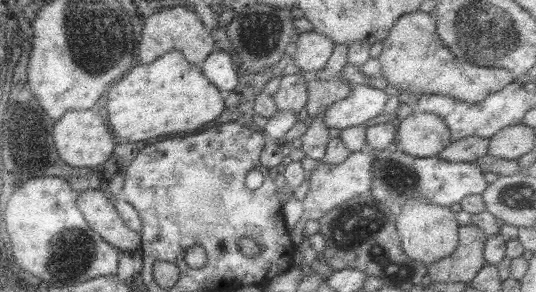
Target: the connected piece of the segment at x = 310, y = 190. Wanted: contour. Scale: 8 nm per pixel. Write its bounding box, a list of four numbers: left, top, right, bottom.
[300,148,376,221]

